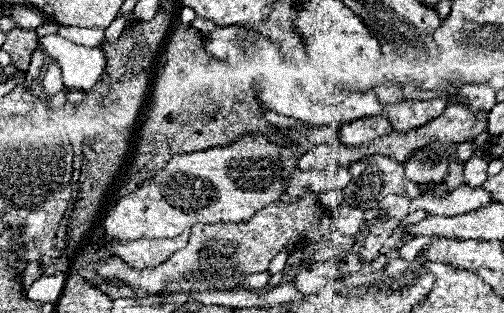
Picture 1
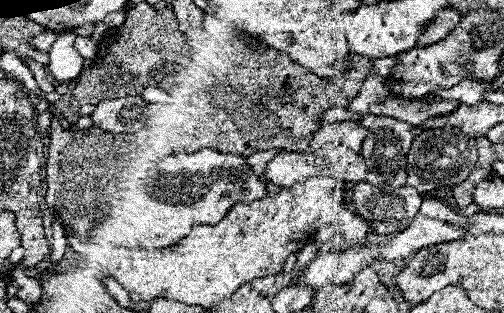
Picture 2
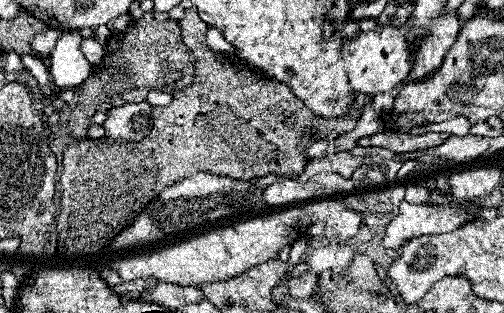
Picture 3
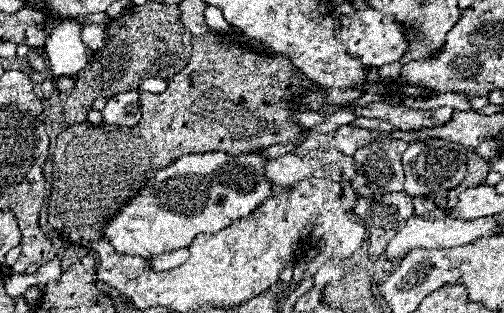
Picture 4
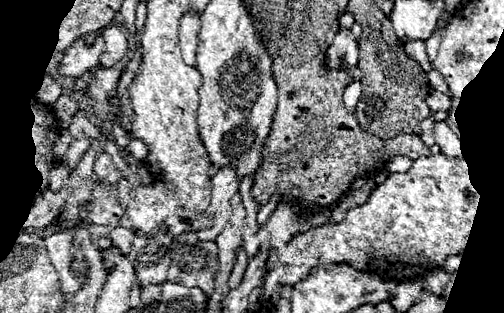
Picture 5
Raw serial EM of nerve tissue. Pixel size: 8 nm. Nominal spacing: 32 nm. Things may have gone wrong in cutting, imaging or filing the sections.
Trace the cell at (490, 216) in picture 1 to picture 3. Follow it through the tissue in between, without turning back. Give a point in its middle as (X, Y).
(413, 221)

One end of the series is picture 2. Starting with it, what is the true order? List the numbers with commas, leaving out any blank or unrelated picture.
2, 3, 4, 5, 1

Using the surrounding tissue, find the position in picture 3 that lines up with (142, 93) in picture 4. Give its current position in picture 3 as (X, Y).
(150, 105)

